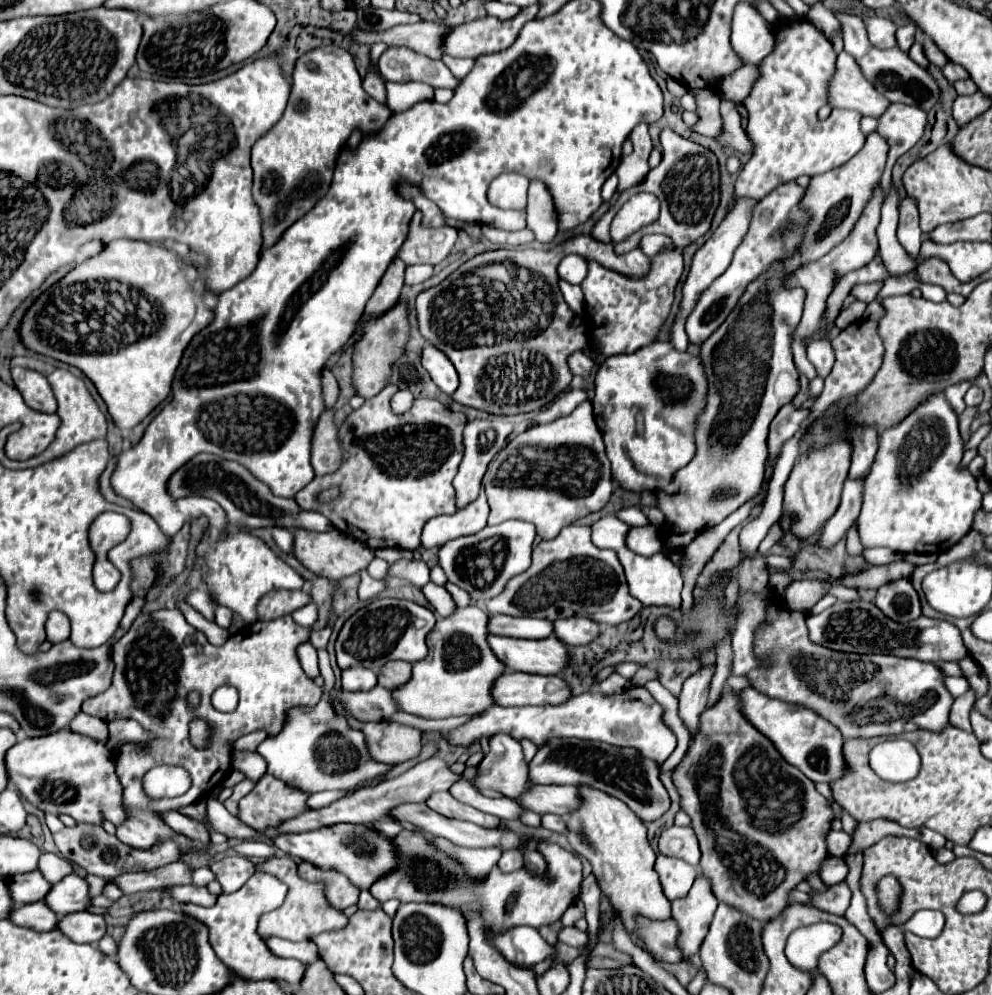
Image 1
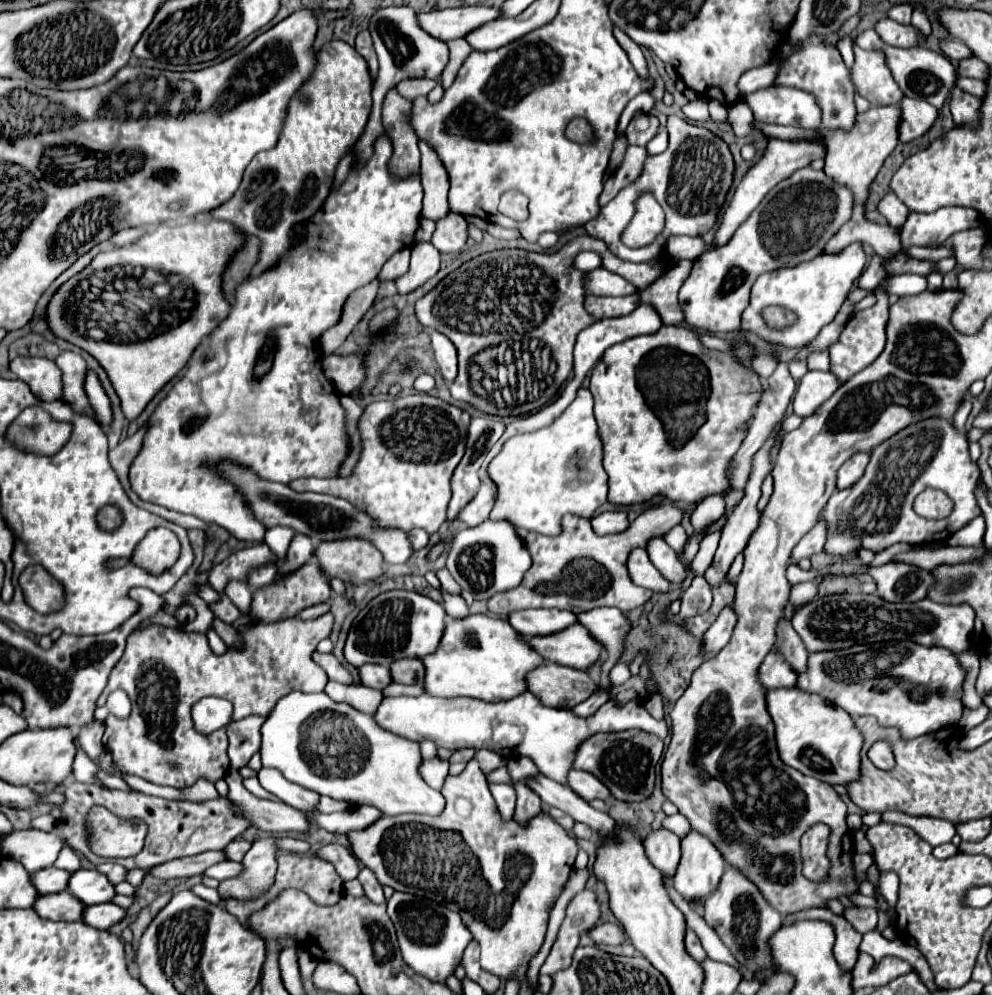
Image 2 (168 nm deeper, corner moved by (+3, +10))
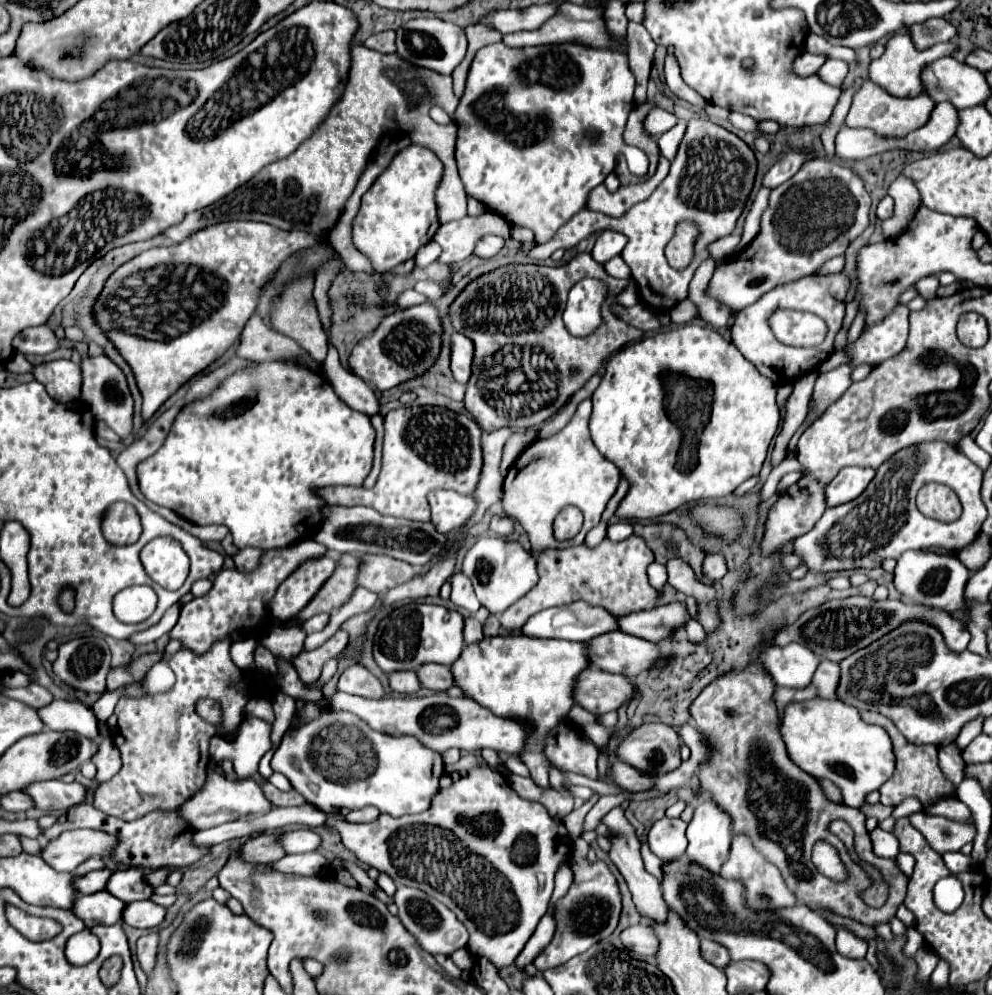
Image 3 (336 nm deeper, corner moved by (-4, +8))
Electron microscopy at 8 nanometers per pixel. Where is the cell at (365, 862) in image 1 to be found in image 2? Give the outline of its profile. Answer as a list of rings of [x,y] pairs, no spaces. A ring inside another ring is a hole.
[[[231,768],[224,779],[229,788],[228,799],[234,803],[240,815],[252,819],[254,827],[268,833],[308,833],[310,823],[302,811],[282,801],[266,801],[254,797],[242,785],[243,778],[236,769]]]

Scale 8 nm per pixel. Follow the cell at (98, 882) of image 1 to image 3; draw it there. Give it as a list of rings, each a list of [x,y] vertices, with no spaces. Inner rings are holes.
[[[163,867],[163,869],[155,869],[155,871],[147,871],[147,875],[149,875],[149,883],[153,883],[153,887],[165,885],[169,873],[171,873],[171,869],[167,869],[167,867]]]

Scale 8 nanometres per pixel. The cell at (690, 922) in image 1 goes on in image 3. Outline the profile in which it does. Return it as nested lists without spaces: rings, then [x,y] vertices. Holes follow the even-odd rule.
[[[705,799],[697,805],[695,815],[687,827],[687,859],[719,871],[729,855],[733,819],[713,799]]]

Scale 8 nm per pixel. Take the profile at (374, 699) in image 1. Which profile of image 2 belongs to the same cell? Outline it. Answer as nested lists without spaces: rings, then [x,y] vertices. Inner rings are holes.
[[[390,683],[388,687],[382,689],[382,697],[400,697],[400,695],[422,695],[424,689],[420,685],[400,685],[400,683]]]

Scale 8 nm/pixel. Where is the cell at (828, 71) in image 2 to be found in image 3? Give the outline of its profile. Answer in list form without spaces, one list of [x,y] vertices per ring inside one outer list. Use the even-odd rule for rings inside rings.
[[[829,59],[817,73],[821,73],[821,79],[825,79],[827,83],[833,83],[835,87],[839,87],[847,75],[847,63],[841,59]]]

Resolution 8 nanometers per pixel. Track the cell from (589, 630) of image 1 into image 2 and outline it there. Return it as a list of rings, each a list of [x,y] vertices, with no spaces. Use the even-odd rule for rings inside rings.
[[[612,607],[582,611],[576,615],[576,619],[606,649],[607,660],[602,664],[599,686],[610,689],[612,685],[608,679],[608,673],[620,657],[622,641],[630,629],[630,623],[620,609],[612,609]]]

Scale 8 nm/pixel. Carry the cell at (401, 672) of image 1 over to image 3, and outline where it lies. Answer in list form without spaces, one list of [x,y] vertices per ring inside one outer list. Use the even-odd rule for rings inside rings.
[[[425,665],[425,667],[419,667],[417,669],[417,675],[421,679],[421,685],[431,689],[431,691],[447,691],[449,687],[455,685],[455,679],[453,679],[453,673],[447,665]]]

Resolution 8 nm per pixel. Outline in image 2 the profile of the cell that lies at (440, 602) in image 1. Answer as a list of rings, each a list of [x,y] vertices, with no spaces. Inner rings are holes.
[[[440,589],[440,593],[442,593],[442,597],[444,597],[444,609],[446,609],[446,613],[450,615],[450,617],[466,617],[468,615],[468,605],[466,605],[466,601],[460,597],[460,595],[452,595],[452,593],[446,593],[444,589]]]

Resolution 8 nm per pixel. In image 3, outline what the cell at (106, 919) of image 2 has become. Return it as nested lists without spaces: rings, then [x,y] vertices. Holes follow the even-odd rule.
[[[137,901],[125,907],[123,923],[129,923],[131,927],[139,927],[139,929],[153,929],[163,923],[165,915],[167,915],[167,909],[161,905],[153,901]]]

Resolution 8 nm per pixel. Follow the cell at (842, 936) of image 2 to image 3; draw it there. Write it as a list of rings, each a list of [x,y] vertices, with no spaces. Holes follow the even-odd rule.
[[[847,929],[837,930],[835,942],[837,951],[849,959],[863,959],[867,953],[867,943]]]

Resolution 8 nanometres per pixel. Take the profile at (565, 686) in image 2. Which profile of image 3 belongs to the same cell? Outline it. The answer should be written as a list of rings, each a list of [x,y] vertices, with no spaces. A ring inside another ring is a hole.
[[[589,669],[585,675],[581,675],[581,679],[577,679],[575,699],[577,705],[589,713],[601,715],[617,711],[625,703],[631,703],[635,699],[635,685],[627,675]]]

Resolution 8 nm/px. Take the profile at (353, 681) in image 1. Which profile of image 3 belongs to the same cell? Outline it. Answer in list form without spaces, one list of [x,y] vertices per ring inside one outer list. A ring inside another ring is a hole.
[[[397,671],[389,675],[389,683],[391,683],[391,689],[401,695],[413,695],[421,689],[421,683],[415,671]]]

